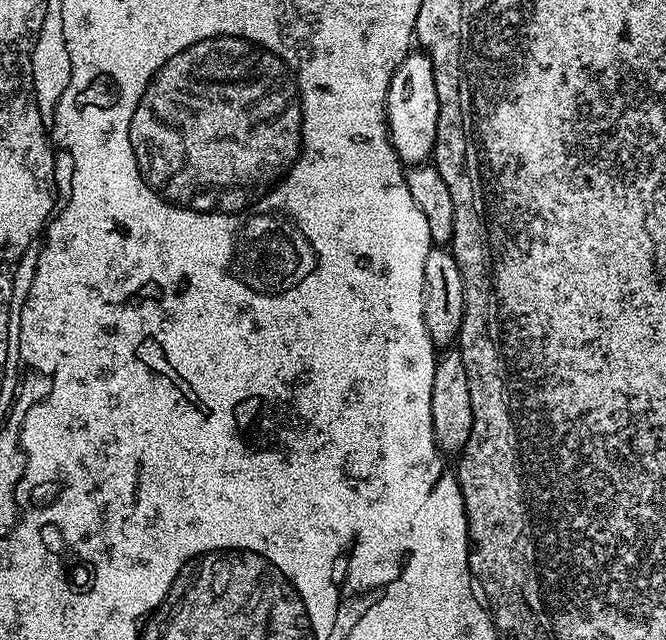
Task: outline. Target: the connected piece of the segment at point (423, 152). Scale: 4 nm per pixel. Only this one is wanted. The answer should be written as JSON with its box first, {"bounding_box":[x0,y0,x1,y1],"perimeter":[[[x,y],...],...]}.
{"bounding_box":[388,50,438,166],"perimeter":[[[412,50],[394,70],[388,87],[388,135],[405,166],[423,164],[436,151],[438,130],[438,90],[434,82],[434,66],[427,51]]]}

